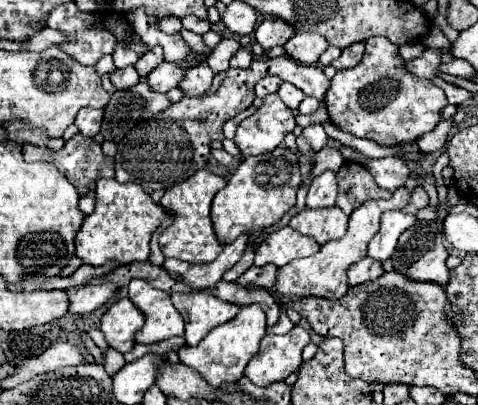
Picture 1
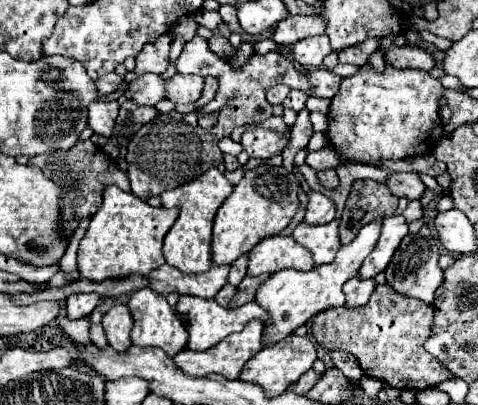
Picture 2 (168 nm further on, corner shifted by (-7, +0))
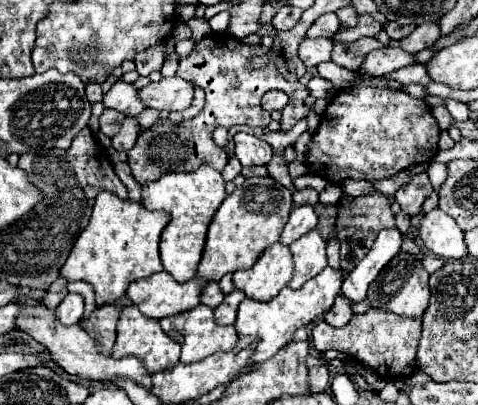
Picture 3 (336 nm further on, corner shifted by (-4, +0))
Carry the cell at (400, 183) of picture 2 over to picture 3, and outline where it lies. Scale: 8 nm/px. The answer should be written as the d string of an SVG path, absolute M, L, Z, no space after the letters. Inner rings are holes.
M420 173L420 175L414 175L406 185L402 185L394 197L396 201L400 203L402 211L408 213L408 215L418 215L422 211L422 203L424 199L432 193L432 185L428 181L428 175L426 173Z

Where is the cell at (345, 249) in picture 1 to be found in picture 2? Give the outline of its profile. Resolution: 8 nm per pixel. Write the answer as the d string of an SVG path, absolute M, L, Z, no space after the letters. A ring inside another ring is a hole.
M381 219L375 223L369 223L365 227L361 227L359 235L355 237L353 243L343 245L337 251L337 257L333 263L323 265L323 267L315 267L307 273L303 271L279 271L275 275L271 275L255 293L255 303L259 307L263 307L269 313L269 325L263 327L263 347L273 347L275 343L279 343L281 339L289 337L297 327L305 325L311 317L315 317L317 313L331 309L331 307L339 307L345 305L345 295L343 295L343 285L357 275L361 263L365 261L365 257L373 251L377 239L379 239L379 231L381 231Z

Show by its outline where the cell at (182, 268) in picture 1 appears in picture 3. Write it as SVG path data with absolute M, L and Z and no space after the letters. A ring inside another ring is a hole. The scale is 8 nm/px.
M160 271L148 279L130 283L128 299L144 311L146 317L162 319L168 315L178 315L200 303L200 295L210 281L194 277L186 283L176 283L172 275Z

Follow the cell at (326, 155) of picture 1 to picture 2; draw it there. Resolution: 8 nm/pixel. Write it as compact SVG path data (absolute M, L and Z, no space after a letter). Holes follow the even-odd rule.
M335 169L317 173L317 175L319 175L319 183L321 183L325 189L335 189L335 187L339 185L339 177L337 177L337 171L335 171Z

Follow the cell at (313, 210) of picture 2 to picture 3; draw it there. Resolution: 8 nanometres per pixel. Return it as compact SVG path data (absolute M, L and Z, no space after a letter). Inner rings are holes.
M312 205L296 207L296 209L292 209L292 213L290 213L290 219L288 219L288 223L286 223L284 231L282 231L280 241L282 241L284 245L290 245L290 243L296 241L300 235L312 231L312 229L316 227L316 223L318 223L318 215L316 215L316 211L314 211Z

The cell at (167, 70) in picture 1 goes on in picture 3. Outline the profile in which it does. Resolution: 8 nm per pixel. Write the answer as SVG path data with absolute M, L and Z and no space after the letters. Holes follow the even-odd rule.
M116 81L112 85L112 89L104 95L102 99L104 107L116 109L124 115L140 115L140 111L144 111L144 103L138 97L138 89L134 87L134 83L124 83L124 81Z

